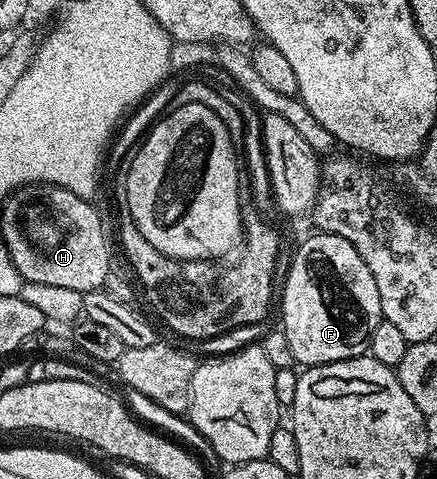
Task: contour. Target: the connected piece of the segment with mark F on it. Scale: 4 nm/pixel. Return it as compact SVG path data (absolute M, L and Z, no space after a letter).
M314 233L298 247L294 260L290 263L290 272L286 275L286 288L282 291L282 323L280 329L288 337L288 346L292 349L295 364L303 368L319 367L325 363L335 363L345 359L355 359L357 355L367 354L372 329L382 320L380 293L376 290L376 281L364 265L364 257L344 241L325 233Z

